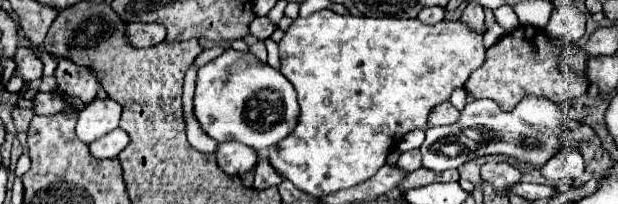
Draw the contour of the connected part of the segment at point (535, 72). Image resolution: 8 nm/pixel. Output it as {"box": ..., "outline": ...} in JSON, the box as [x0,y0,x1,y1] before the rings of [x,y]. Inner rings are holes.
{"box":[466,27,588,111],"outline":[[[518,27],[514,33],[502,37],[494,47],[486,51],[486,61],[480,69],[476,69],[468,83],[466,93],[474,99],[492,99],[506,111],[514,109],[522,97],[548,97],[550,101],[564,103],[568,99],[584,95],[588,83],[584,77],[574,77],[570,73],[560,71],[560,55],[552,41],[544,35],[542,29],[536,29],[536,43],[534,43],[534,27]]]}

